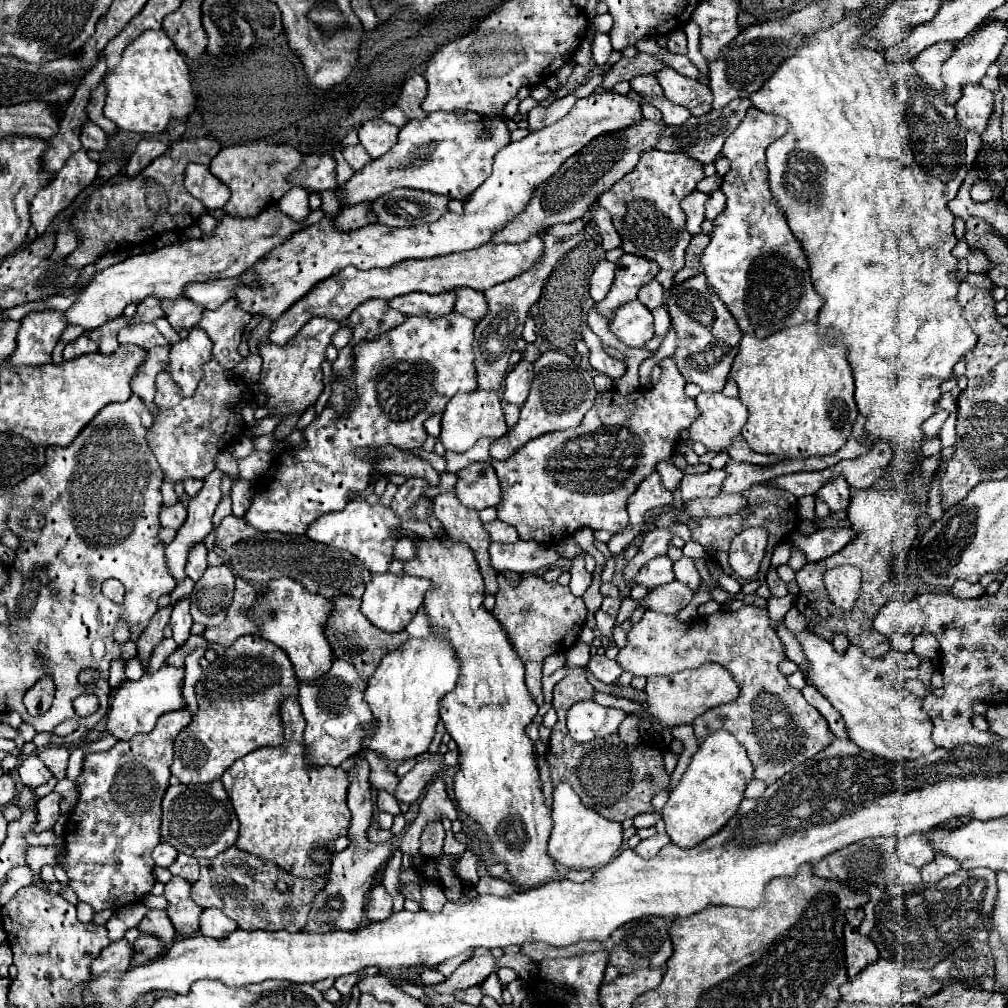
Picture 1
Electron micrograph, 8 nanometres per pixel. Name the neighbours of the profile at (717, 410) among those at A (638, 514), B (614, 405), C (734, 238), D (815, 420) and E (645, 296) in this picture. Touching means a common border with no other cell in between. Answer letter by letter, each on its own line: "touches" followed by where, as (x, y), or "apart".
A: apart
B: touches (699, 413)
C: apart
D: touches (747, 414)
E: apart

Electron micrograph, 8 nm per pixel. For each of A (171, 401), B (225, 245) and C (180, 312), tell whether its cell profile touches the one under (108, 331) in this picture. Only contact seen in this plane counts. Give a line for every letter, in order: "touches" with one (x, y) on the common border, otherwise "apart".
A: apart
B: touches (104, 323)
C: apart

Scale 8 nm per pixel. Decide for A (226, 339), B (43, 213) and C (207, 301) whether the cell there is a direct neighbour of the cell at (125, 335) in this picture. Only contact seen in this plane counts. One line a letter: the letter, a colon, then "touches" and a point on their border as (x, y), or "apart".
A: apart
B: apart
C: apart

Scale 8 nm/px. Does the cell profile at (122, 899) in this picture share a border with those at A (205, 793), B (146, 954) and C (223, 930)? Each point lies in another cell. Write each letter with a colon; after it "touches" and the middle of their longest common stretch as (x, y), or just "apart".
A: touches (161, 814)
B: apart
C: apart

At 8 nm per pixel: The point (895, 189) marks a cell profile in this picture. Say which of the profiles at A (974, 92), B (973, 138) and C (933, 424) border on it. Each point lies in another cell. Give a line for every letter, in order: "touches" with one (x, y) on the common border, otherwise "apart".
A: touches (957, 119)
B: touches (965, 151)
C: touches (923, 423)

